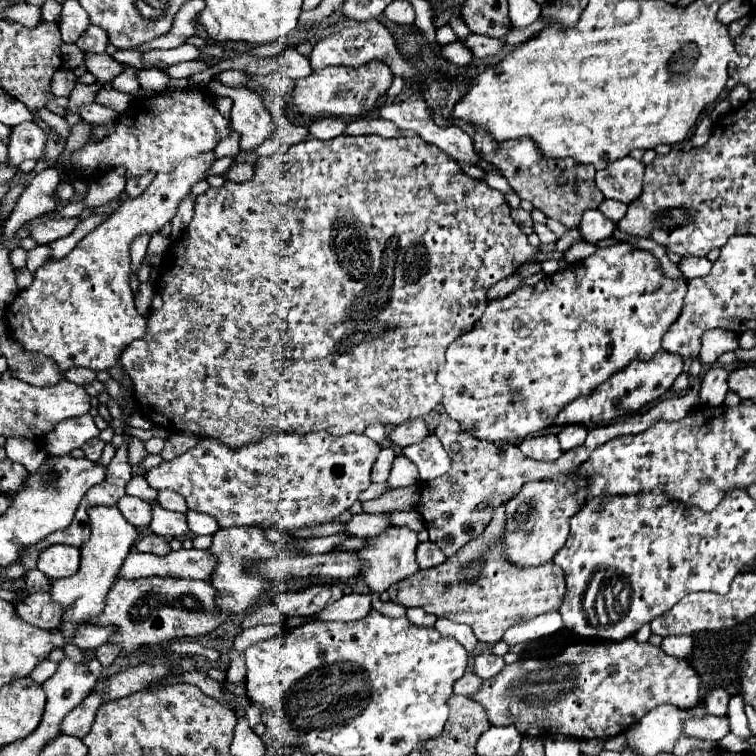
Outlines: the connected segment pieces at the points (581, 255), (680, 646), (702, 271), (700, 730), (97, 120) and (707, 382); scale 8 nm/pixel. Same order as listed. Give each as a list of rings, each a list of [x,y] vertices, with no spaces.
[[[578,242],[578,244],[574,244],[574,246],[570,248],[570,250],[566,250],[564,258],[566,258],[568,262],[584,260],[584,258],[592,256],[592,254],[594,254],[594,250],[598,250],[598,246],[596,246],[596,244],[588,244],[588,242]]]
[[[666,636],[660,644],[660,648],[666,652],[666,654],[672,654],[672,656],[680,656],[680,658],[686,658],[692,650],[692,638],[690,636]]]
[[[690,256],[690,258],[682,258],[680,260],[680,270],[682,274],[686,276],[686,280],[690,278],[700,278],[700,276],[706,276],[712,268],[712,262],[708,258],[696,258],[696,256]]]
[[[706,716],[702,722],[690,722],[690,726],[686,726],[686,736],[694,736],[694,738],[704,738],[704,740],[722,740],[726,734],[730,732],[728,726],[728,718],[720,718],[720,716]]]
[[[90,102],[90,104],[84,104],[76,110],[86,122],[94,122],[94,124],[108,124],[112,122],[118,112],[110,106],[104,106],[104,104],[98,104],[98,102]]]
[[[714,366],[704,374],[700,388],[700,402],[704,406],[718,406],[728,392],[728,372],[722,366]]]

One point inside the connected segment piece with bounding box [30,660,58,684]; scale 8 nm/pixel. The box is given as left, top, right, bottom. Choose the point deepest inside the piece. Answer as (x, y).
(43, 671)

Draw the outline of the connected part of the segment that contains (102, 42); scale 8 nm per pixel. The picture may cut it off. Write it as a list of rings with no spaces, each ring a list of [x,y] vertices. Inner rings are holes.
[[[88,26],[88,30],[78,38],[78,48],[82,52],[90,52],[90,54],[100,54],[106,50],[108,46],[108,36],[102,28],[98,26]]]

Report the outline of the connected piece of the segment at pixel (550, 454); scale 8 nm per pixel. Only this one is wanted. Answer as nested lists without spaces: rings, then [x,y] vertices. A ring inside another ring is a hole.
[[[544,434],[544,436],[534,436],[534,438],[524,438],[518,444],[520,452],[532,460],[556,460],[560,458],[562,450],[558,446],[558,438],[554,434]]]

